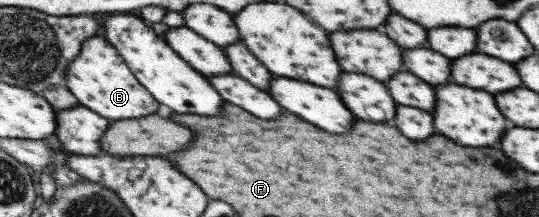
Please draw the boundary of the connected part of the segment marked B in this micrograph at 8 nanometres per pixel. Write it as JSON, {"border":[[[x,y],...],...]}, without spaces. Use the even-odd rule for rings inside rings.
{"border":[[[94,36],[83,42],[80,58],[68,68],[66,86],[78,97],[80,105],[112,122],[150,116],[160,108],[160,101],[136,78],[119,49],[106,36]]]}

